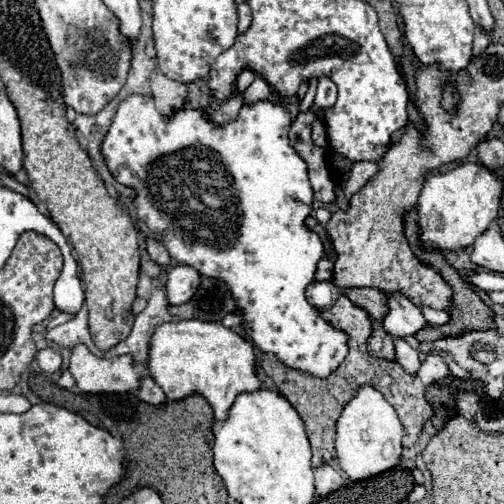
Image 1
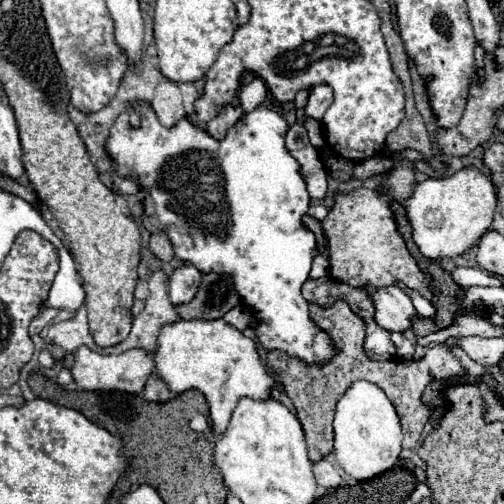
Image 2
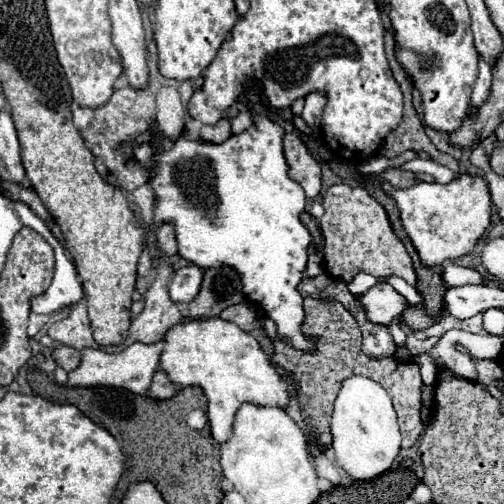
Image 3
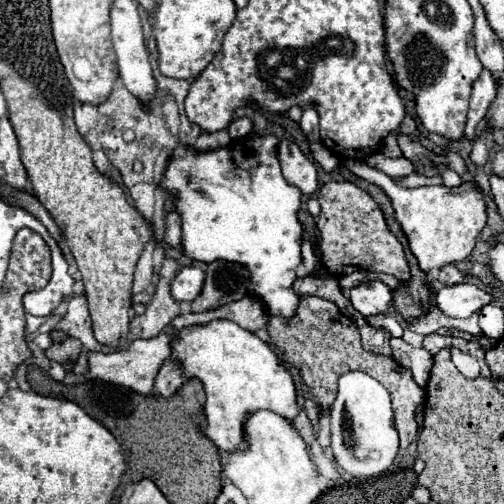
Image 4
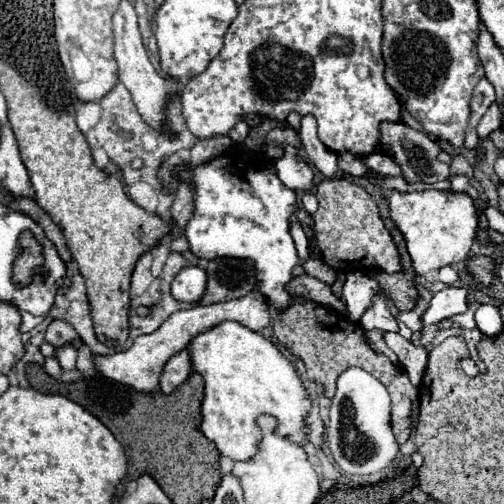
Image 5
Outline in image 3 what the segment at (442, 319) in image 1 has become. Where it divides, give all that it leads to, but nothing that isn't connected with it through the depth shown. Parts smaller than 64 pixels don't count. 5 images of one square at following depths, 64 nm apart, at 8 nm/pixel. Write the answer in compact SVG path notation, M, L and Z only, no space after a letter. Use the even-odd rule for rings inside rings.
M392 276L392 278L384 278L386 282L390 282L412 306L422 306L424 304L424 298L420 296L420 292L418 290L414 290L406 280L402 280L402 278L398 278L398 276Z

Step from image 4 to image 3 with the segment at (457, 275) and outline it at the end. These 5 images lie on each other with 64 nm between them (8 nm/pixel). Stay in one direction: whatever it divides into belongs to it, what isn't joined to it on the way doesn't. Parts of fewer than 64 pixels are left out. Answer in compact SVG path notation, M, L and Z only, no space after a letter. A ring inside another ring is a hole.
M450 264L442 270L442 278L448 286L466 286L466 284L482 284L484 278L474 268L464 268L458 264Z

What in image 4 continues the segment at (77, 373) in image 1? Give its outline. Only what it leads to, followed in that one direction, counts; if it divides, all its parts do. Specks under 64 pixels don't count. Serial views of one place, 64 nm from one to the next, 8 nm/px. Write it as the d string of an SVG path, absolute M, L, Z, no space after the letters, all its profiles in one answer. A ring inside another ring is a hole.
M162 332L160 336L156 336L152 340L134 340L128 350L120 350L120 352L112 352L112 354L88 352L88 370L84 376L88 380L102 380L108 384L118 384L118 386L124 386L138 394L152 394L154 378L156 378L162 362L170 356L170 342L172 342L172 334Z

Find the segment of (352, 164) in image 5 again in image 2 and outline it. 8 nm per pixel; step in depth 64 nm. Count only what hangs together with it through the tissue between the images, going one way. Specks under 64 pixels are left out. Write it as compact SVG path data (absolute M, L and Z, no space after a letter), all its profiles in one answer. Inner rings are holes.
M466 166L444 178L426 178L416 186L412 198L406 200L412 238L420 252L428 258L460 256L490 230L496 202L496 186L488 174L480 172L476 166Z

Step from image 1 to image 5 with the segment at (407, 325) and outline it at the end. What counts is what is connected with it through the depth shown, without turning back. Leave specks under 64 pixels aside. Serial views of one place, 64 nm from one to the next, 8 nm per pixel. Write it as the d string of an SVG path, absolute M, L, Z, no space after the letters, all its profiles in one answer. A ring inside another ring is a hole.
M360 270L348 272L344 292L342 292L342 300L348 306L348 318L352 322L358 322L362 314L372 306L376 294L382 294L378 280L362 274Z

